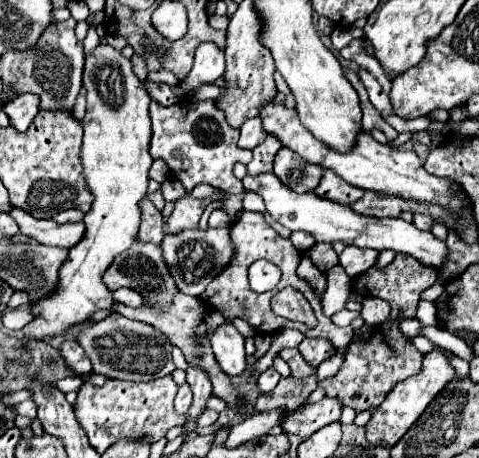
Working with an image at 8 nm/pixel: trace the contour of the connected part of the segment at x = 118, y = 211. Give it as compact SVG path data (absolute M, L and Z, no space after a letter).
M98 45L92 53L86 55L82 87L86 89L86 117L82 121L84 139L82 139L80 157L82 157L86 183L94 195L94 203L92 203L92 209L84 215L86 235L78 245L74 245L74 249L70 249L68 261L60 269L56 291L48 295L46 299L36 301L32 305L34 319L32 323L24 327L24 333L28 335L26 341L32 341L32 339L42 341L46 335L50 337L64 335L68 327L76 323L84 323L88 315L94 313L96 309L110 309L114 299L112 299L112 291L108 291L106 285L102 283L102 273L106 271L106 265L110 265L110 261L118 253L124 253L136 241L136 233L140 225L138 201L146 197L146 189L148 189L148 171L152 165L152 157L148 153L150 133L152 133L150 115L148 115L150 97L146 89L142 87L142 81L134 75L130 59L126 59L118 49L110 45Z

